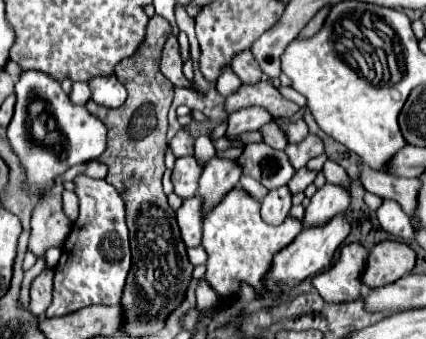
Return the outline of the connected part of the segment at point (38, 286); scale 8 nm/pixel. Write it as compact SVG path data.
M43 271L35 281L31 283L31 303L29 313L43 317L47 311L47 305L51 305L51 289L53 289L53 271Z

